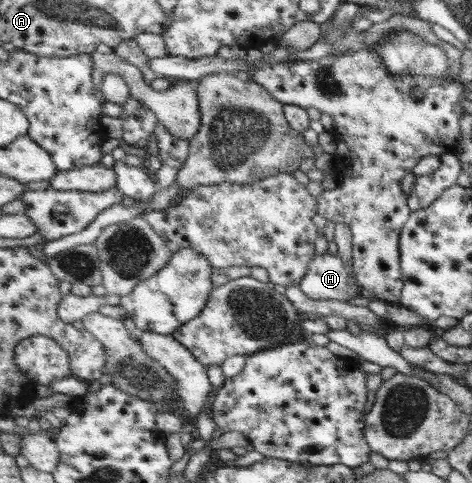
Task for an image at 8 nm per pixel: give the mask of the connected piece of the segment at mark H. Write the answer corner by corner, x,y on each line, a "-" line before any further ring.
326,252
320,256
315,255
300,288
314,300
348,302
359,297
361,290
352,268
352,262
339,259
337,254
330,256

